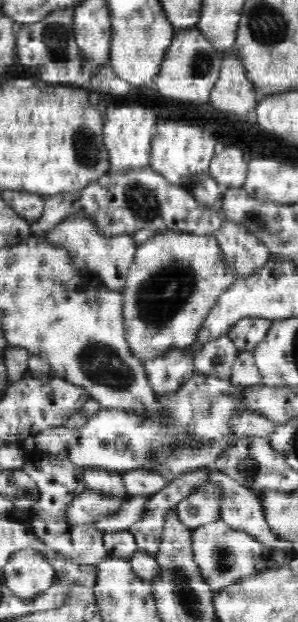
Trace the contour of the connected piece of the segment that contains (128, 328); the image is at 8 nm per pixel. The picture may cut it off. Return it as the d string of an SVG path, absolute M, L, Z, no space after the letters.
M157 232L143 244L137 245L133 264L128 268L127 278L120 291L123 296L124 338L131 347L131 354L140 362L146 362L175 349L186 350L219 296L235 280L235 268L227 263L218 240L210 233Z

